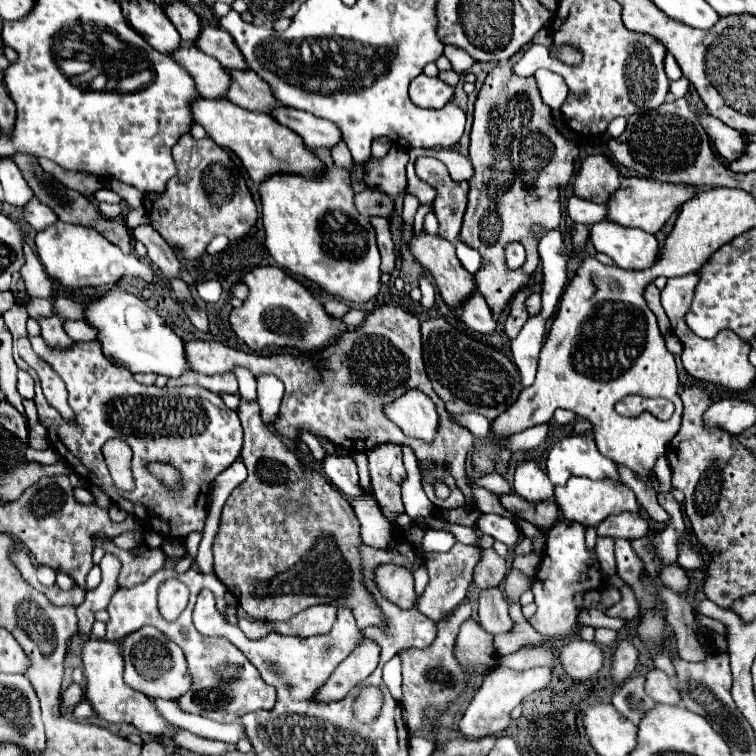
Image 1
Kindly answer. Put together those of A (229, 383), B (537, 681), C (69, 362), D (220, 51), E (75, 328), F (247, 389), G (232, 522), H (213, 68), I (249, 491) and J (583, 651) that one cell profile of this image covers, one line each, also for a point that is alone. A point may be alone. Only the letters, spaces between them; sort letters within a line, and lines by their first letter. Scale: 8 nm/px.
A
B
C
D
E
F
G I
H
J

